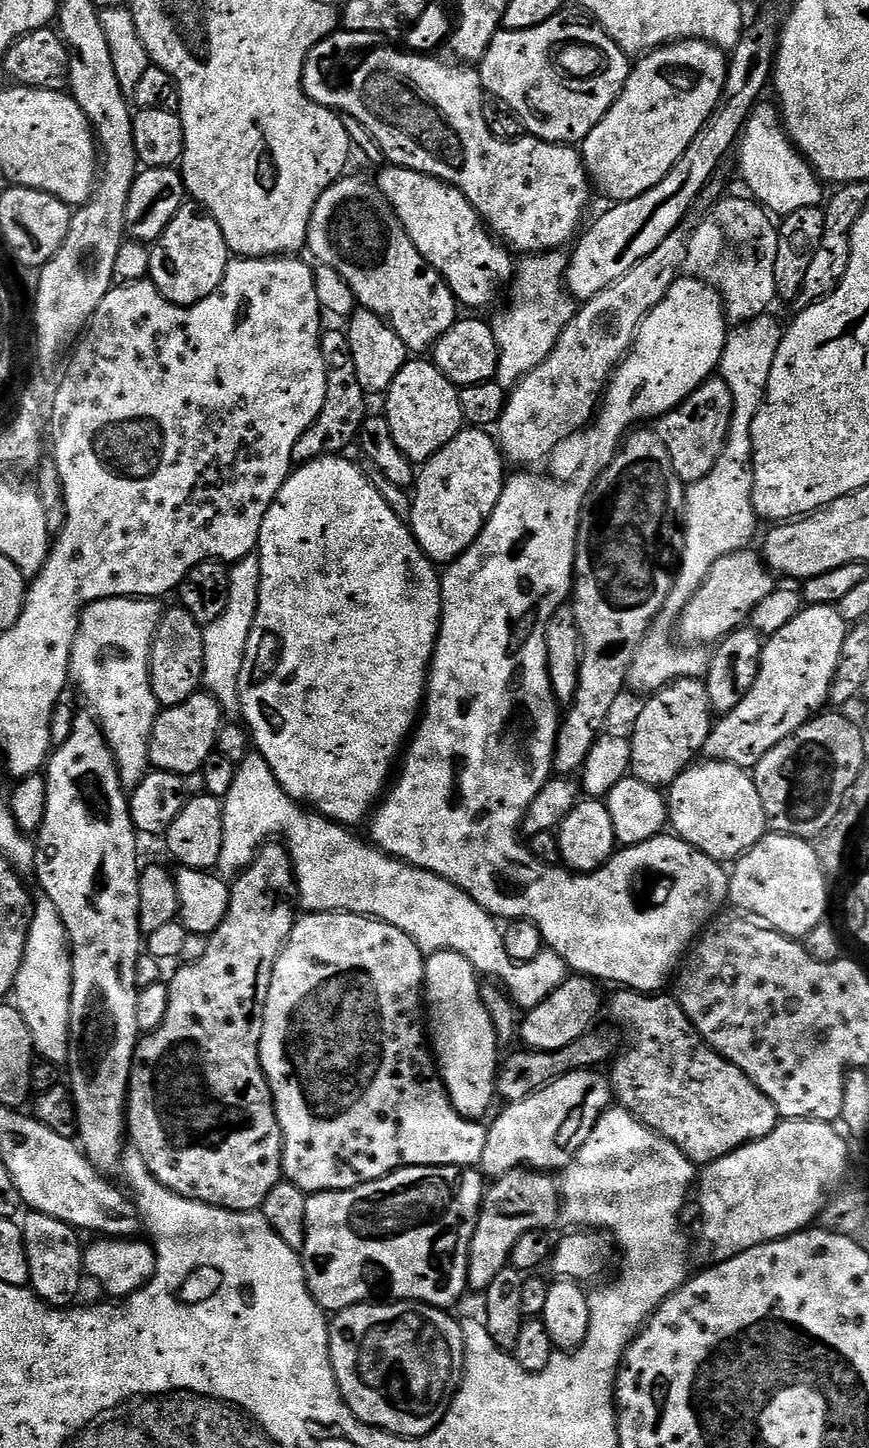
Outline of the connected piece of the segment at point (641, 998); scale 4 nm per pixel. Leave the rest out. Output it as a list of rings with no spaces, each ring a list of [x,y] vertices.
[[[616,990],[612,996],[612,1001],[607,1001],[606,1012],[612,1015],[612,1020],[622,1027],[628,1028],[628,1036],[632,1039],[632,1045],[628,1049],[625,1047],[623,1051],[615,1057],[614,1063],[611,1065],[610,1083],[612,1086],[612,1095],[615,1103],[619,1107],[625,1108],[629,1114],[636,1120],[641,1120],[643,1124],[650,1130],[654,1130],[662,1138],[666,1138],[670,1142],[674,1142],[674,1146],[678,1146],[678,1150],[682,1150],[682,1154],[686,1154],[686,1158],[690,1158],[693,1164],[697,1166],[707,1166],[714,1163],[718,1158],[729,1156],[734,1150],[738,1150],[742,1146],[752,1144],[755,1140],[761,1140],[771,1134],[780,1123],[782,1117],[779,1110],[774,1106],[774,1102],[770,1102],[770,1098],[766,1098],[766,1094],[762,1094],[762,1090],[758,1090],[758,1086],[754,1086],[754,1082],[750,1082],[750,1078],[746,1078],[746,1074],[742,1074],[742,1070],[738,1070],[738,1066],[734,1066],[729,1060],[725,1060],[723,1056],[719,1056],[714,1049],[708,1047],[704,1043],[697,1032],[696,1027],[690,1022],[690,1018],[686,1018],[686,1014],[680,1009],[679,1004],[675,1003],[673,997],[668,994],[645,994],[642,992],[634,992],[631,990]]]

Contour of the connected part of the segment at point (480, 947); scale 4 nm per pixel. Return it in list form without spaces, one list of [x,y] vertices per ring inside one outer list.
[[[255,750],[249,751],[242,762],[236,766],[234,783],[230,785],[230,794],[222,798],[224,817],[222,818],[222,854],[218,854],[216,868],[224,878],[235,878],[252,864],[257,847],[273,838],[282,838],[292,859],[292,872],[296,876],[296,894],[298,904],[305,913],[310,912],[349,912],[359,916],[371,916],[398,930],[402,930],[417,944],[425,954],[434,952],[457,952],[462,954],[476,967],[481,977],[491,978],[507,993],[509,1000],[517,1009],[527,1010],[546,1002],[558,986],[570,975],[568,963],[551,950],[541,950],[530,962],[521,964],[506,954],[504,934],[497,917],[489,914],[474,898],[470,898],[461,888],[454,886],[446,878],[433,872],[427,872],[413,864],[403,864],[400,860],[381,852],[367,839],[359,840],[351,836],[349,829],[335,820],[327,820],[319,812],[305,810],[296,801],[291,800],[282,790],[270,762],[262,758]]]

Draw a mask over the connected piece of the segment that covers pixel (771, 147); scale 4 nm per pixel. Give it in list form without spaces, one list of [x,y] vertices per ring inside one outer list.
[[[761,102],[753,106],[740,132],[739,152],[740,176],[745,186],[752,191],[749,192],[751,199],[769,213],[783,218],[794,214],[794,210],[818,208],[825,203],[825,185],[812,169],[810,161],[792,143],[788,131],[784,129],[780,109],[775,103]]]

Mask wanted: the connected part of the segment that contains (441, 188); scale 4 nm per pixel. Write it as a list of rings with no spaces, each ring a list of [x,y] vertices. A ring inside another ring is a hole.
[[[384,166],[379,172],[380,177],[374,180],[376,187],[390,202],[406,234],[410,234],[410,242],[438,270],[457,301],[468,308],[484,308],[494,303],[500,291],[503,288],[505,291],[505,282],[511,281],[514,275],[514,256],[488,231],[468,199],[451,184],[409,168]]]

